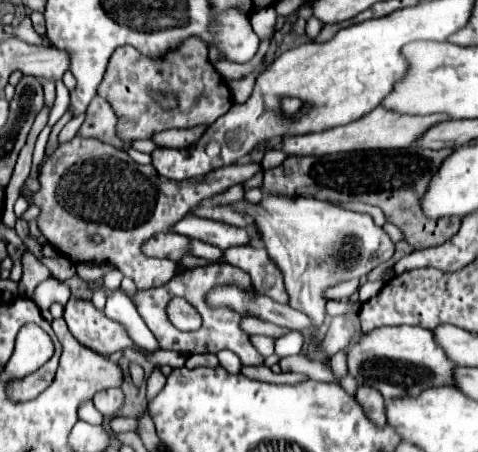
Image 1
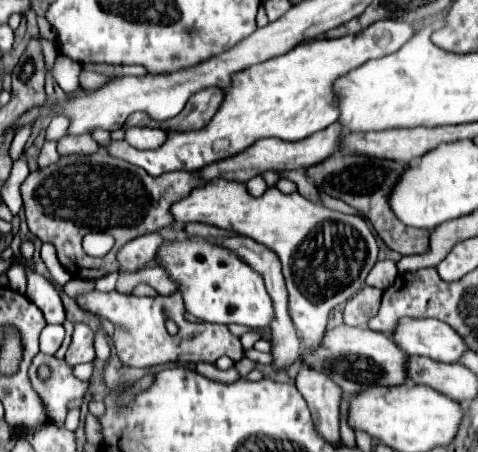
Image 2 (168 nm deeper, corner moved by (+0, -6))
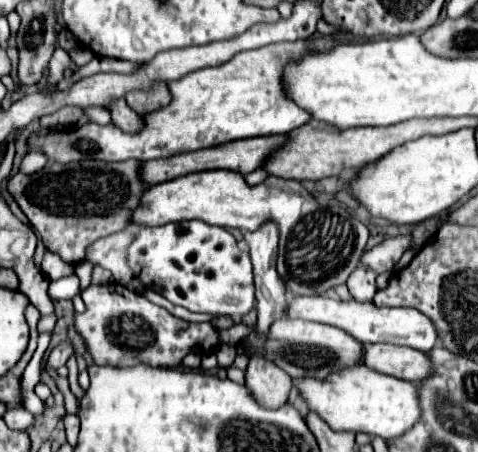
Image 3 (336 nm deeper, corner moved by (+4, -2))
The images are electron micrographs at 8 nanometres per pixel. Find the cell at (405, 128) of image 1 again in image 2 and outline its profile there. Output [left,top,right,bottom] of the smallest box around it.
[199,124,343,182]

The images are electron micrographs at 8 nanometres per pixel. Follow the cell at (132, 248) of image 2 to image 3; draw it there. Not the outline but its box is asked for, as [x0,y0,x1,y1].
[87,230,135,284]

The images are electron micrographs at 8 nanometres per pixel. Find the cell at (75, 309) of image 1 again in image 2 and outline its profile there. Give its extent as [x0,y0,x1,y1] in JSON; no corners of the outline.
[65,324,95,366]

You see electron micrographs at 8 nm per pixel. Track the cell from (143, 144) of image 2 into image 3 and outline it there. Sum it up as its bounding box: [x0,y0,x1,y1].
[109,100,143,134]

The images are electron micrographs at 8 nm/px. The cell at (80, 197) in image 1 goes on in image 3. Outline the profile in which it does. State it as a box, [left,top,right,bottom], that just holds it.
[7,160,151,266]

